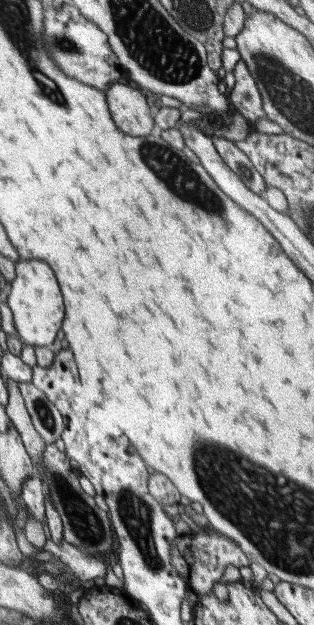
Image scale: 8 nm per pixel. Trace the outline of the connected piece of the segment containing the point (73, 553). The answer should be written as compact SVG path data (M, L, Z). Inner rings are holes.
M64 538L58 543L48 539L48 543L43 546L42 550L52 552L59 560L69 566L80 582L86 580L95 580L103 578L107 574L107 565L99 560L97 556L88 555L88 552L70 545Z

